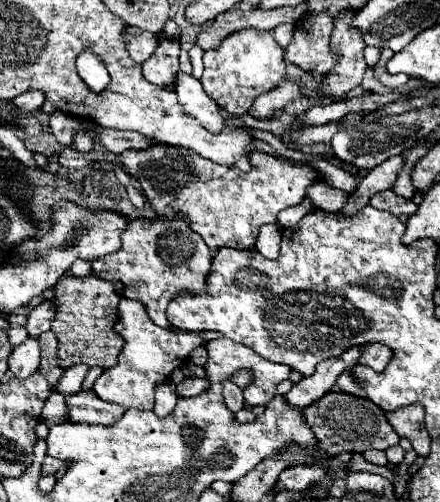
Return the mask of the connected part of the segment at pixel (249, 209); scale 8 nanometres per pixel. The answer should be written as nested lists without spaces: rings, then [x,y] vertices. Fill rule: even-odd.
[[[153,145],[149,149],[141,151],[123,151],[121,163],[129,169],[133,177],[143,185],[143,191],[157,213],[159,219],[171,221],[175,217],[183,217],[189,221],[191,229],[203,237],[209,249],[217,251],[219,247],[231,247],[231,249],[253,249],[255,239],[259,233],[259,227],[265,223],[275,223],[279,211],[297,205],[303,201],[305,191],[309,185],[317,181],[317,171],[309,165],[289,165],[285,161],[279,161],[263,151],[255,151],[251,155],[251,171],[243,173],[237,167],[223,167],[217,165],[209,159],[203,159],[201,155],[195,155],[193,151],[187,151],[185,147],[163,147],[163,145]]]

